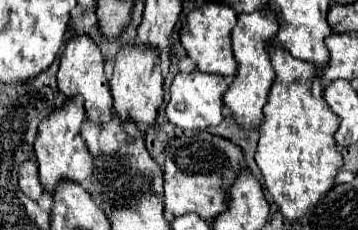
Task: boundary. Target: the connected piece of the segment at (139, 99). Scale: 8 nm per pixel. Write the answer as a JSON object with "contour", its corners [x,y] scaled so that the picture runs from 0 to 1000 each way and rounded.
{"contour":[[[402,200],[341,209],[318,270],[318,339],[307,348],[307,400],[318,426],[318,478],[341,530],[374,530],[397,565],[436,548],[441,478],[453,461],[453,322],[441,226]]]}

